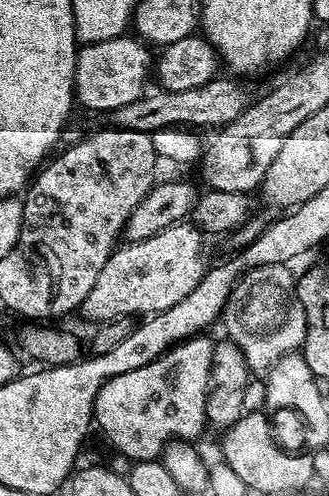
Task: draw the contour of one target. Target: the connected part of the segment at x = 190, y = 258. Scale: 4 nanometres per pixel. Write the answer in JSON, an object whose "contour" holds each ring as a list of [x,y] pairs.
{"contour":[[[179,224],[164,228],[156,236],[148,236],[148,240],[121,245],[110,255],[104,268],[100,268],[92,292],[84,296],[80,314],[93,324],[101,324],[129,319],[129,314],[153,316],[172,308],[172,304],[180,304],[200,284],[208,269],[202,241],[204,235],[197,226]]]}

